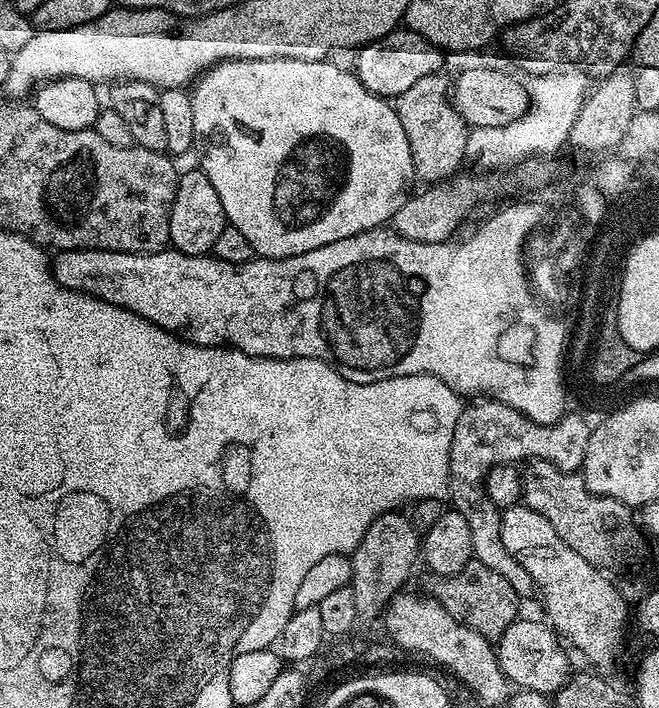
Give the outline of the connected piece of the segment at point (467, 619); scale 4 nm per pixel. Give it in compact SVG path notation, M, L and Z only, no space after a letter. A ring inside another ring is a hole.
M472 559L471 562L458 574L453 576L429 575L427 595L433 596L458 622L470 626L478 634L482 634L487 640L499 641L502 634L518 619L516 612L522 604L521 597L517 596L514 586L502 578L502 574L497 574L495 570L490 570L490 566L482 566L482 562Z

